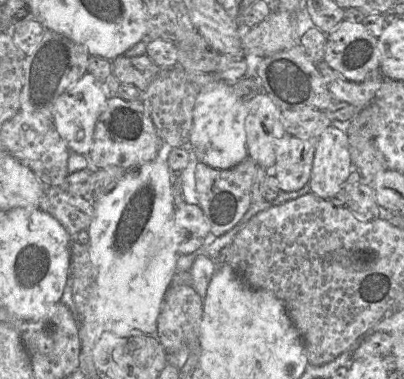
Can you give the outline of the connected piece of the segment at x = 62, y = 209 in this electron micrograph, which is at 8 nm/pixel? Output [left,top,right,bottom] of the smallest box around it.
[39,187,94,235]

